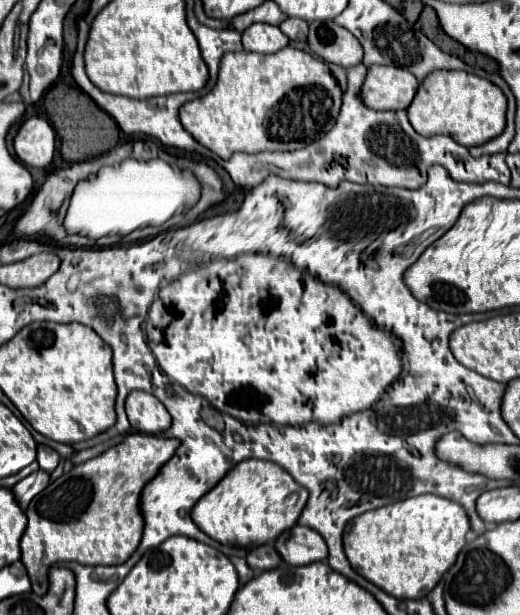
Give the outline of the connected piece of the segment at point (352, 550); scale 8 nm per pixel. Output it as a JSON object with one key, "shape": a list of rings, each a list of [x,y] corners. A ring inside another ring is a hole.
{"shape":[[[420,495],[378,507],[374,511],[366,511],[356,517],[344,531],[344,553],[356,573],[372,581],[376,587],[384,589],[388,595],[396,599],[420,599],[432,591],[440,577],[454,565],[460,549],[466,545],[468,529],[468,517],[458,503],[438,495]]]}

